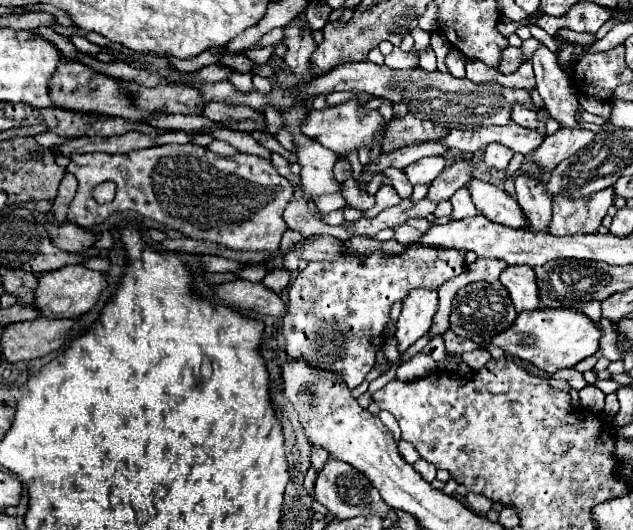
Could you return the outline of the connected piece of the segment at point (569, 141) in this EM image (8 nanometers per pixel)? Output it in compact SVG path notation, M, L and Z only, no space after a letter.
M560 128L556 134L546 136L542 146L532 154L532 162L542 172L552 172L562 160L590 144L594 138L592 130L586 128Z

